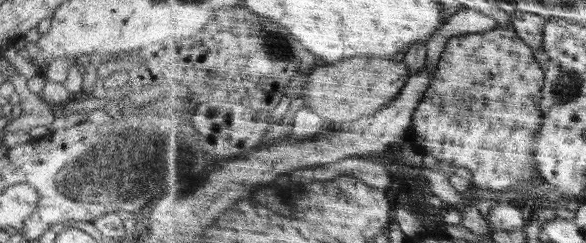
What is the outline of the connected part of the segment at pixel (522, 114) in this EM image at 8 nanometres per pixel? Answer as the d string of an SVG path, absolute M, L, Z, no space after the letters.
M514 24L507 25L507 27L499 26L497 29L493 29L493 31L485 31L483 33L472 33L464 36L454 37L453 39L451 39L451 41L449 41L448 47L446 49L443 49L442 59L439 62L437 74L435 74L435 80L431 82L431 88L427 90L427 96L425 96L425 99L421 102L421 105L417 108L417 112L415 112L415 117L413 118L412 123L412 130L410 130L410 140L414 141L414 143L418 146L419 150L426 152L427 154L433 155L437 160L445 161L445 163L449 163L449 165L453 165L453 167L466 167L467 169L469 169L472 172L472 175L474 176L473 180L475 185L483 190L490 190L493 192L505 192L509 189L513 190L518 188L525 190L528 187L541 185L541 181L543 181L544 178L543 175L541 175L541 179L537 179L537 177L535 177L535 175L540 172L539 162L537 162L537 156L535 156L535 151L537 151L537 148L535 148L535 143L537 143L537 135L539 135L539 131L543 129L543 121L545 121L543 110L541 110L541 103L543 103L543 91L545 87L545 75L545 67L542 66L539 61L537 61L537 57L535 57L535 53L533 53L533 48L531 48L527 43L525 43L524 39L521 39L521 36L515 29Z

